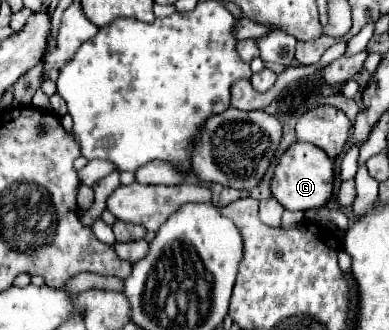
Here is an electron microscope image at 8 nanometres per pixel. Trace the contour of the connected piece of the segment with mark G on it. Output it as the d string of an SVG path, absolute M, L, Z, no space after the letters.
M294 142L284 150L280 156L280 162L276 164L274 178L270 182L272 196L286 208L286 210L310 210L310 208L322 208L330 196L332 196L332 180L334 180L334 164L326 156L324 150L320 150L314 144Z

